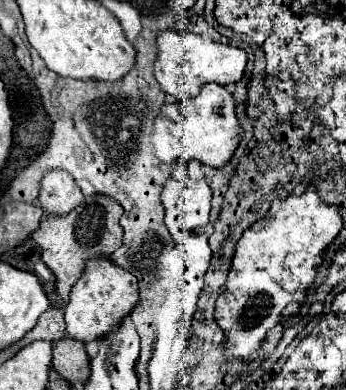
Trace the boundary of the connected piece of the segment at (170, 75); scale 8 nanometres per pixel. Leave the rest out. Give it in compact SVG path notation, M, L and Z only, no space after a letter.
M165 29L157 33L157 59L155 59L155 79L161 89L173 95L177 101L187 101L199 95L203 83L237 83L243 77L247 65L247 55L243 49L215 43L211 39L203 39L195 33L179 33L173 29Z

